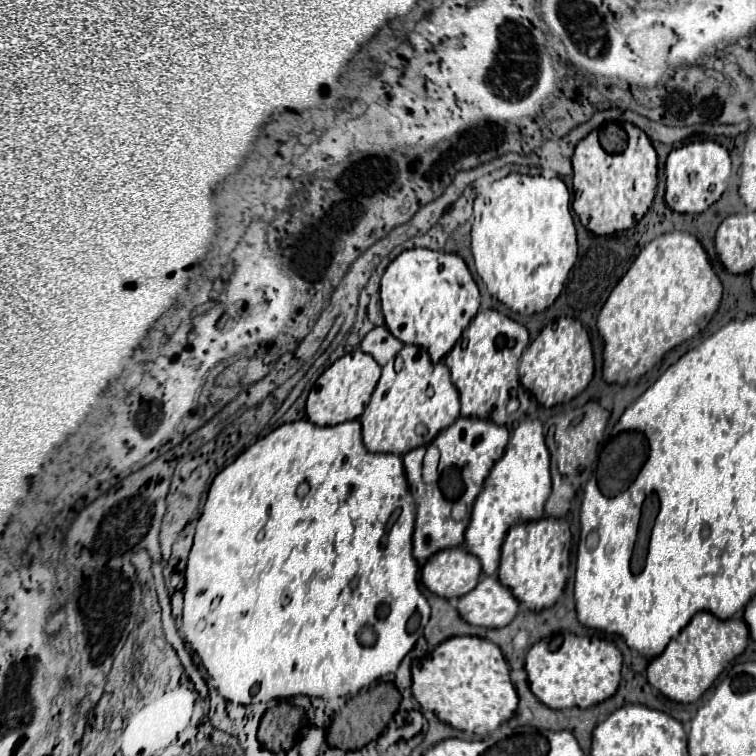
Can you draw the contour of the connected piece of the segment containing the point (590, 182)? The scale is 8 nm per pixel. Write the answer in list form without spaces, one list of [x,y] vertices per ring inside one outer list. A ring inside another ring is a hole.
[[[625,123],[625,141],[625,149],[611,155],[599,145],[599,131],[591,131],[573,153],[573,211],[583,227],[595,235],[611,235],[633,227],[647,213],[655,195],[657,155],[649,137]]]

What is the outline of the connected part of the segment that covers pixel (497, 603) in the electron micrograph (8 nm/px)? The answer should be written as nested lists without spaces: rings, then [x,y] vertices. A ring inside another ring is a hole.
[[[483,577],[479,585],[459,599],[463,621],[479,627],[505,627],[513,621],[519,601],[505,589],[497,577]]]

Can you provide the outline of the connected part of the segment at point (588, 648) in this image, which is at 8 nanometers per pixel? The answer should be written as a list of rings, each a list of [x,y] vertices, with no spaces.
[[[565,633],[559,637],[559,645],[555,647],[555,639],[541,639],[539,643],[535,643],[525,659],[525,671],[527,671],[527,679],[529,679],[529,687],[533,691],[533,695],[545,703],[551,709],[571,709],[571,707],[593,707],[605,699],[609,699],[621,681],[621,653],[617,651],[617,647],[601,637],[577,637],[573,633]]]

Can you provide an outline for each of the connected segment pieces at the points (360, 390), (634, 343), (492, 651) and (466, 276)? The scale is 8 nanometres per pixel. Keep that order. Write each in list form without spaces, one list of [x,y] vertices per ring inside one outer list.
[[[353,351],[337,359],[331,367],[323,371],[323,375],[315,383],[315,391],[309,391],[307,397],[307,419],[315,425],[337,425],[343,421],[353,421],[359,419],[365,405],[369,403],[369,397],[379,381],[381,367],[377,361],[363,351]]]
[[[673,231],[647,243],[611,291],[597,319],[597,331],[603,339],[603,379],[619,385],[629,379],[637,381],[667,351],[707,327],[721,295],[721,281],[695,237]]]
[[[471,635],[449,637],[429,655],[421,659],[413,659],[411,675],[413,675],[413,687],[411,687],[413,697],[417,699],[421,709],[435,713],[443,723],[449,723],[451,727],[465,731],[465,733],[475,733],[475,735],[491,733],[501,723],[509,721],[517,709],[517,691],[509,679],[505,657],[495,643],[483,637],[471,637]]]
[[[407,249],[401,255],[397,255],[389,267],[385,269],[381,277],[381,309],[385,327],[391,331],[393,337],[397,337],[405,345],[417,345],[425,347],[429,351],[429,357],[433,363],[439,363],[445,359],[445,355],[453,349],[461,333],[467,329],[467,325],[473,321],[473,317],[479,311],[479,289],[469,273],[465,261],[453,253],[445,251],[431,251],[431,249]]]

